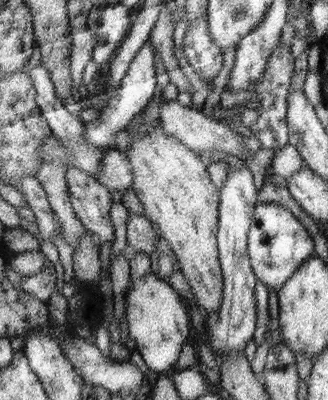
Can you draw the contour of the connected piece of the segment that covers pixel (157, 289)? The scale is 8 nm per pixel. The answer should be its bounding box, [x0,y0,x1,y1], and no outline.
[125,272,190,373]

